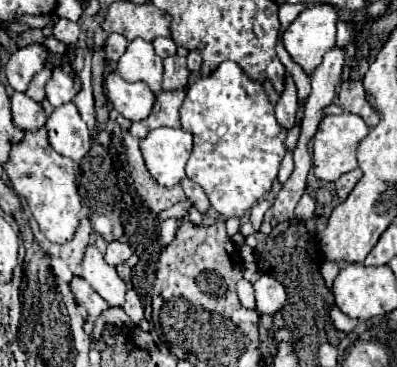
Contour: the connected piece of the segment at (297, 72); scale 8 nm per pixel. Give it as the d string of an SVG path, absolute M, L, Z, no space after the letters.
M282 40L278 42L276 52L278 52L280 62L286 66L288 72L292 72L292 78L296 80L296 88L298 88L298 104L304 104L306 98L308 98L308 94L310 94L310 76L308 76L298 64L294 64L294 60L290 58L290 54L284 50Z

